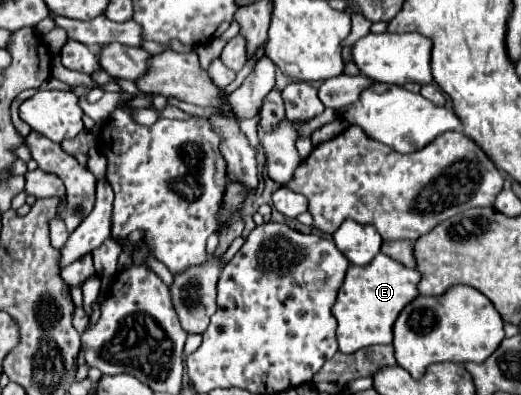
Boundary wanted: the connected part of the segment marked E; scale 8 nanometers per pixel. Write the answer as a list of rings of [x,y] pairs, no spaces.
[[[378,253],[374,261],[370,261],[364,267],[350,265],[344,283],[338,291],[338,299],[332,307],[332,315],[338,321],[336,339],[340,351],[348,355],[370,345],[392,343],[392,325],[402,307],[418,295],[416,291],[418,281],[420,273],[416,269],[406,269],[382,253]]]

